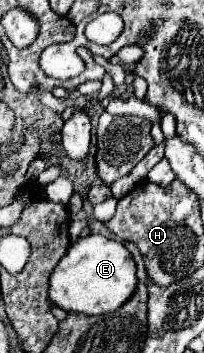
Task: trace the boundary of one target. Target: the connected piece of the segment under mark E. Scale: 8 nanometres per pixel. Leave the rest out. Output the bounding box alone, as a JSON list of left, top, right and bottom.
[49,234,137,316]

